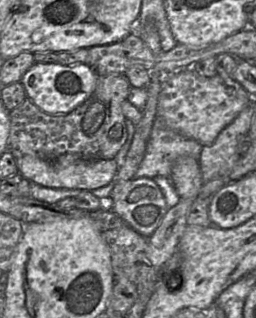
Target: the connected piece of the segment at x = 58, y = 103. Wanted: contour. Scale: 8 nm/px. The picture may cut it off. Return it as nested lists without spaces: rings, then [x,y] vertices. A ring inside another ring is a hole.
[[[34,63],[24,74],[21,84],[27,99],[30,99],[41,111],[60,115],[68,114],[82,105],[94,92],[98,75],[87,64],[62,65],[59,63]]]

